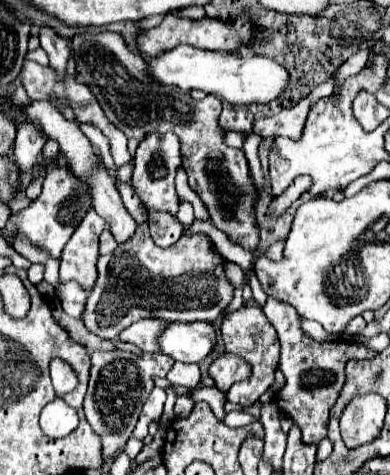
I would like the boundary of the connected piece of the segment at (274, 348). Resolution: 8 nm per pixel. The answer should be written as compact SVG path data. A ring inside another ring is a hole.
M245 304L239 310L235 310L235 312L223 314L219 332L221 332L221 338L223 338L225 350L233 352L233 354L239 354L253 368L253 374L251 374L249 380L245 380L241 384L233 384L233 388L227 392L227 400L243 404L243 406L251 406L273 384L273 374L275 374L277 364L279 364L279 340L277 340L277 334L271 328L271 324L265 318L265 314L257 306L249 308Z

